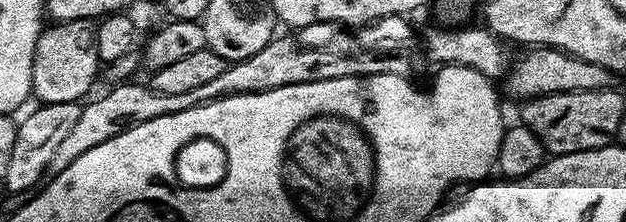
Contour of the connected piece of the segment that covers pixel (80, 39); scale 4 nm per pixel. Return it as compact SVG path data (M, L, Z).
M93 20L60 21L50 23L42 30L32 59L32 93L44 105L52 103L81 102L98 77L98 52L96 51L97 24Z

